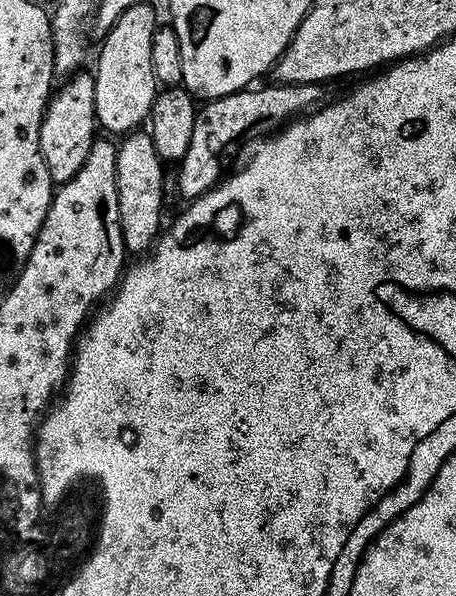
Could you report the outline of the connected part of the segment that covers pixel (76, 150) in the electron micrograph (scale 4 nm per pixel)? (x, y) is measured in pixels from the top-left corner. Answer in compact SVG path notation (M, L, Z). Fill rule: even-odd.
M80 70L69 75L64 85L53 91L48 108L42 118L40 131L40 149L46 162L46 170L50 174L53 185L66 183L78 170L82 170L82 162L86 162L86 154L90 154L90 146L98 136L96 123L96 99L94 98L95 75L88 70Z

